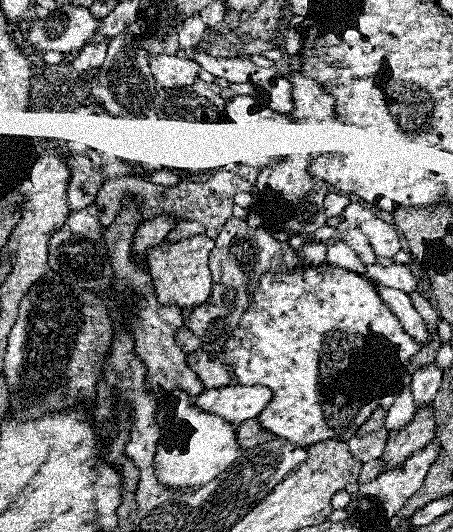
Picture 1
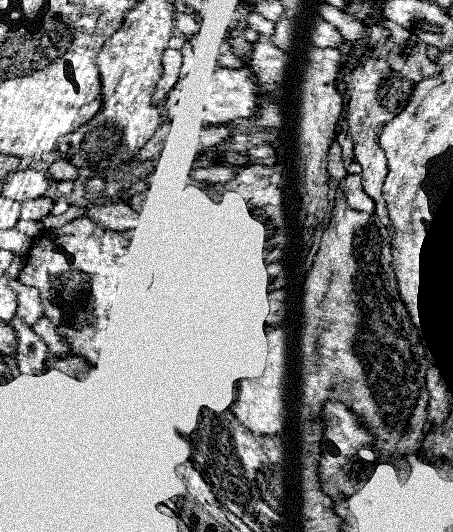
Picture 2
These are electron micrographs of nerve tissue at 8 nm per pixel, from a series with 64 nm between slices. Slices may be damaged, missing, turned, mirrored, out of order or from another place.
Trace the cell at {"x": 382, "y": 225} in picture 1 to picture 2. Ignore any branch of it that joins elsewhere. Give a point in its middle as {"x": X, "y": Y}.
{"x": 3, "y": 214}

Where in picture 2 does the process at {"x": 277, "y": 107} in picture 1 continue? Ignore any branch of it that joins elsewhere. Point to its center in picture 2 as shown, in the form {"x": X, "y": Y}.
{"x": 171, "y": 60}

